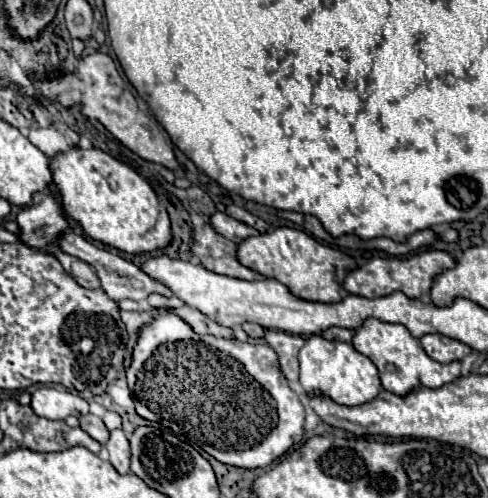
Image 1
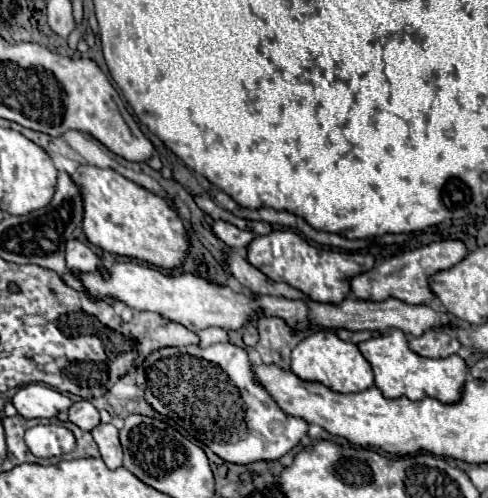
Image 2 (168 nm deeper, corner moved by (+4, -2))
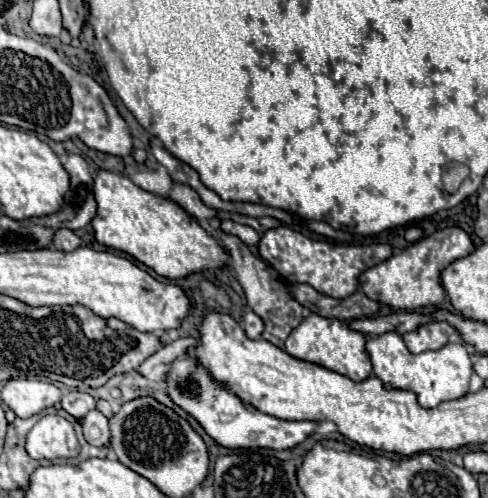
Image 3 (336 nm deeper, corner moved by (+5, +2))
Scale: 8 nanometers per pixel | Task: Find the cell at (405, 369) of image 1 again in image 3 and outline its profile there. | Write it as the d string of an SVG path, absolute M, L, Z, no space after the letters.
M386 332L376 338L368 338L366 352L372 360L374 374L384 382L386 388L416 392L424 408L436 408L438 404L462 398L468 392L468 384L472 376L472 362L462 342L446 344L440 350L410 354L404 344L404 338L398 332Z

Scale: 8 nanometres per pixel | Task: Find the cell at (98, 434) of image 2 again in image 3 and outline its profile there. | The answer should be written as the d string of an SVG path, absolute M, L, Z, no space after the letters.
M92 410L88 412L82 420L82 430L84 430L84 438L94 444L94 446L110 446L110 430L108 430L108 418L98 412Z

